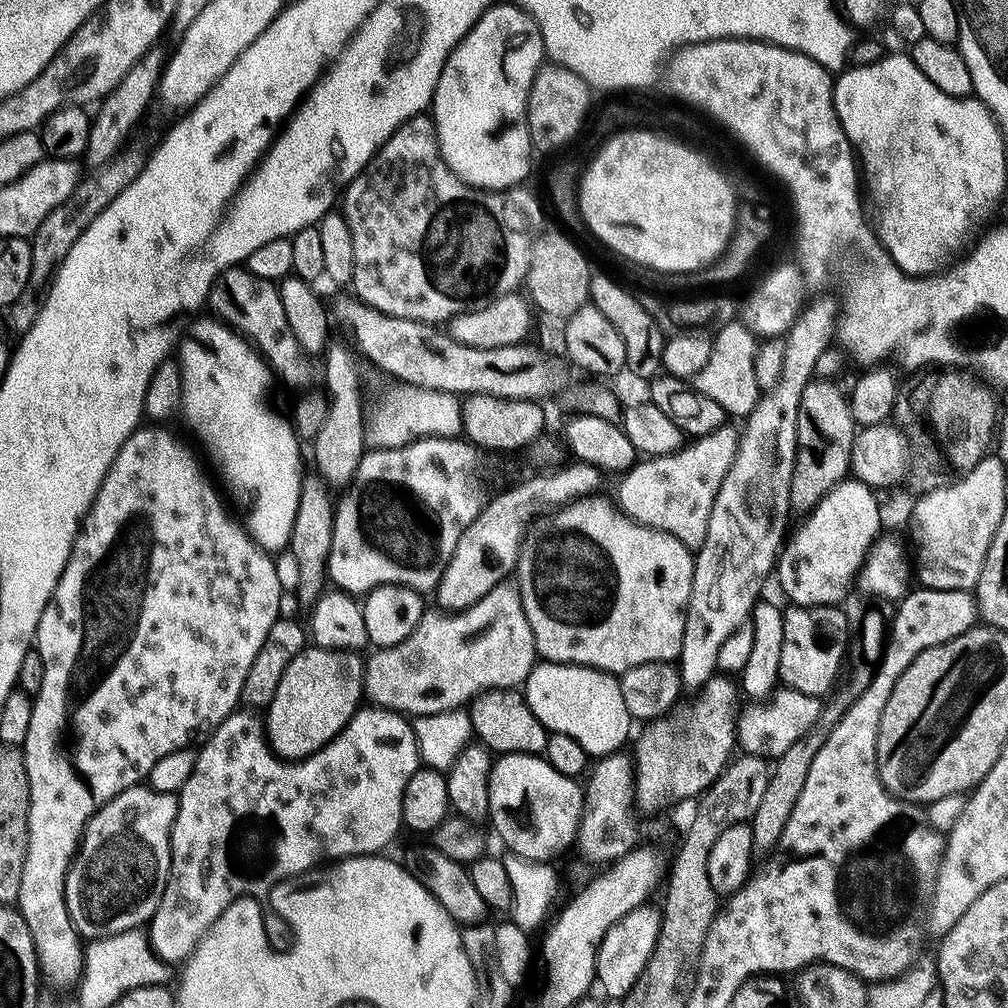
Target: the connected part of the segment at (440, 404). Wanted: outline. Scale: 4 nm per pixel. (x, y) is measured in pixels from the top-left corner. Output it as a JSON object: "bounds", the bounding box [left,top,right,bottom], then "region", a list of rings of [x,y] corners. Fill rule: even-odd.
{"bounds":[364,383,462,448],"region":[[[397,383],[376,404],[376,409],[369,411],[364,425],[365,441],[372,448],[401,448],[412,444],[415,440],[422,440],[425,436],[451,436],[459,437],[462,432],[460,422],[461,401],[453,393],[439,392],[430,388],[419,388],[414,384]]]}

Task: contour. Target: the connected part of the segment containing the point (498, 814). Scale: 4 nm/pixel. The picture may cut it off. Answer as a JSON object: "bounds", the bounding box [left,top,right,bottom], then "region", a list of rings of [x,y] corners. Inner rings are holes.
{"bounds":[489,752,584,862],"region":[[[525,752],[497,755],[489,784],[490,824],[496,827],[511,855],[552,862],[555,856],[562,855],[567,848],[575,845],[584,810],[583,787],[573,777],[558,774],[558,770],[554,770],[543,755],[527,756]]]}

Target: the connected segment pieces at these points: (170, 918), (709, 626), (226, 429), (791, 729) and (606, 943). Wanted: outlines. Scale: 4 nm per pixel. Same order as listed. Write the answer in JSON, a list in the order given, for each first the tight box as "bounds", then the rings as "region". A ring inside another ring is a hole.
[{"bounds":[150,706,421,966],"region":[[[364,706],[353,716],[352,721],[335,736],[324,748],[320,748],[313,756],[305,760],[285,762],[272,751],[267,736],[264,734],[263,723],[258,722],[248,710],[232,712],[217,728],[213,728],[208,740],[196,752],[194,770],[190,778],[181,786],[178,793],[178,818],[174,818],[172,831],[172,869],[166,882],[166,894],[162,894],[162,902],[150,921],[150,939],[153,951],[161,960],[176,966],[187,961],[192,951],[202,942],[202,938],[218,922],[218,918],[226,910],[226,906],[241,898],[264,898],[269,895],[275,884],[280,884],[293,876],[303,876],[325,862],[335,862],[350,856],[370,856],[385,851],[384,847],[402,832],[402,794],[406,794],[406,782],[414,778],[421,768],[419,742],[415,738],[413,725],[401,713],[386,708]]]},{"bounds":[678,300,838,690],"region":[[[820,300],[803,309],[792,329],[783,337],[786,342],[786,359],[782,361],[781,377],[777,384],[765,391],[754,410],[743,421],[739,433],[736,457],[725,476],[710,511],[705,541],[694,552],[694,578],[690,586],[688,607],[684,613],[682,650],[678,657],[680,683],[685,689],[699,690],[717,671],[716,662],[722,642],[734,634],[743,624],[749,623],[752,610],[761,599],[760,587],[767,576],[773,575],[776,561],[786,540],[784,526],[790,517],[789,500],[791,474],[794,470],[796,452],[796,427],[802,402],[802,390],[813,378],[818,356],[830,348],[834,329],[838,323],[838,304],[832,300]]]},{"bounds":[178,318,306,554],"region":[[[219,318],[191,321],[187,338],[178,344],[178,361],[181,372],[181,398],[179,415],[184,415],[188,428],[200,439],[210,459],[216,463],[228,492],[244,507],[242,523],[249,536],[269,554],[277,554],[292,542],[294,518],[298,514],[298,498],[302,494],[302,482],[306,475],[304,460],[300,457],[301,437],[293,421],[279,416],[268,401],[268,387],[274,381],[274,373],[268,361],[260,355],[255,344],[247,336],[241,336],[235,328],[228,327]]]},{"bounds":[735,686,822,758],"region":[[[780,686],[767,699],[748,702],[744,709],[739,709],[735,717],[735,743],[749,756],[775,758],[786,754],[802,734],[815,728],[820,717],[822,700],[819,696],[798,693],[792,688]]]},{"bounds":[596,904,662,998],"region":[[[643,904],[626,914],[606,932],[597,952],[596,979],[610,998],[622,998],[639,985],[640,976],[652,957],[662,922],[661,909]]]}]

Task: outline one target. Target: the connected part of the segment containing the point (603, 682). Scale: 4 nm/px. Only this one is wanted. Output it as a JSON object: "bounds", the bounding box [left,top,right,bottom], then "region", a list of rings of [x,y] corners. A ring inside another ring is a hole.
{"bounds":[522,662,634,758],"region":[[[537,662],[533,664],[530,674],[524,680],[522,685],[524,700],[530,706],[530,710],[534,710],[534,718],[538,718],[538,722],[542,722],[542,726],[548,729],[549,733],[557,732],[558,734],[570,734],[570,738],[574,738],[574,742],[578,742],[578,746],[582,746],[582,750],[588,752],[589,757],[599,758],[610,755],[612,752],[619,752],[625,747],[623,745],[628,740],[628,731],[634,727],[632,715],[626,710],[626,698],[622,698],[622,690],[620,689],[620,681],[611,672],[600,672],[596,668],[582,668],[578,664],[553,664],[551,662]]]}

